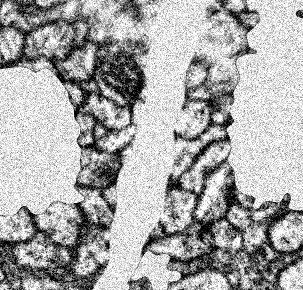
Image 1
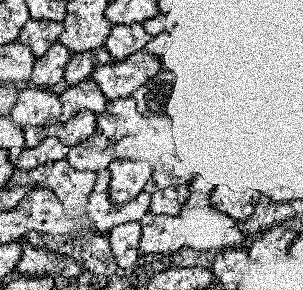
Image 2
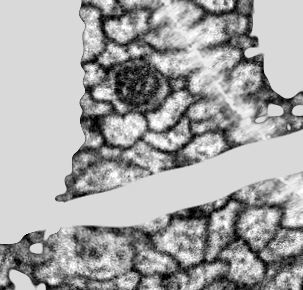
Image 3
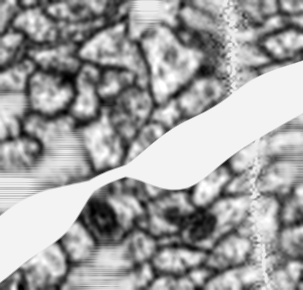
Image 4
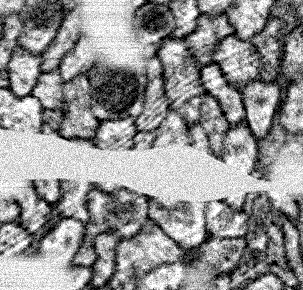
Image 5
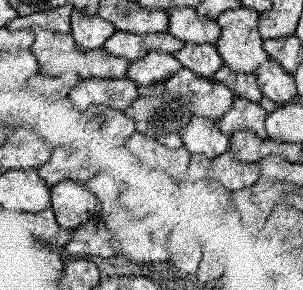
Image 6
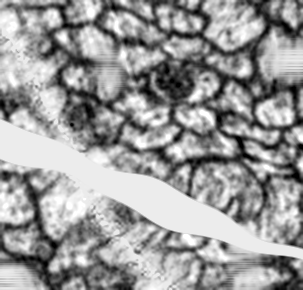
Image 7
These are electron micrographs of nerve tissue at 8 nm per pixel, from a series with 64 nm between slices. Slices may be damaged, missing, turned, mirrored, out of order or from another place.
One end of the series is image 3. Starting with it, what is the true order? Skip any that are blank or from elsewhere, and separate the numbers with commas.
3, 1, 7, 4, 6, 2, 5

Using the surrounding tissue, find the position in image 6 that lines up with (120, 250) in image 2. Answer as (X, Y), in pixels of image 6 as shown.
(193, 254)

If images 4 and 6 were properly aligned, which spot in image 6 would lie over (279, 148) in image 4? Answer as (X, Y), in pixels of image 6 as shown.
(284, 120)

